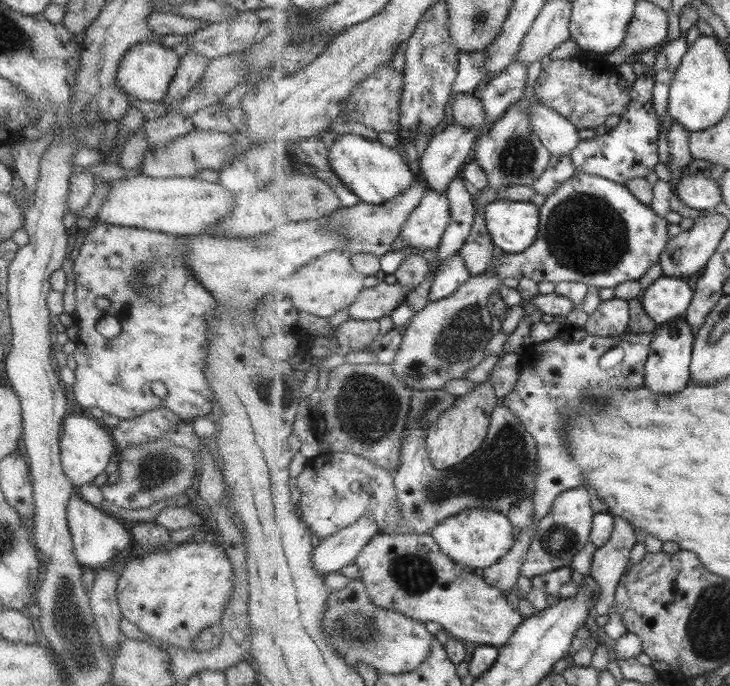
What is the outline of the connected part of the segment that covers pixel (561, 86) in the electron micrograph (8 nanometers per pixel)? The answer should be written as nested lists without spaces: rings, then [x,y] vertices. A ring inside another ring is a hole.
[[[578,56],[554,60],[542,71],[534,85],[534,92],[541,103],[559,111],[561,115],[576,124],[579,130],[596,130],[607,122],[609,116],[627,113],[631,102],[630,91],[619,86],[619,70],[605,60]]]

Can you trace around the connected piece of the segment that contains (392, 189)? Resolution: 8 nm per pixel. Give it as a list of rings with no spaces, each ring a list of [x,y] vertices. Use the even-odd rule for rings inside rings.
[[[340,135],[328,148],[328,162],[332,170],[351,188],[361,201],[382,205],[401,195],[418,179],[407,166],[407,159],[399,147],[389,147],[360,135]]]

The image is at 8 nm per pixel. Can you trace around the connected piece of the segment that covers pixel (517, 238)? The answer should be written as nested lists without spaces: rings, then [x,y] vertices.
[[[497,200],[485,208],[493,242],[510,255],[525,252],[540,231],[540,206],[529,201]]]

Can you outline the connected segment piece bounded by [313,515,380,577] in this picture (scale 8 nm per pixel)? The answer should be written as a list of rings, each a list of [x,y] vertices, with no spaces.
[[[368,515],[338,534],[320,540],[313,551],[319,576],[329,576],[333,571],[346,573],[346,568],[356,564],[358,554],[377,534],[380,534],[380,526]]]

